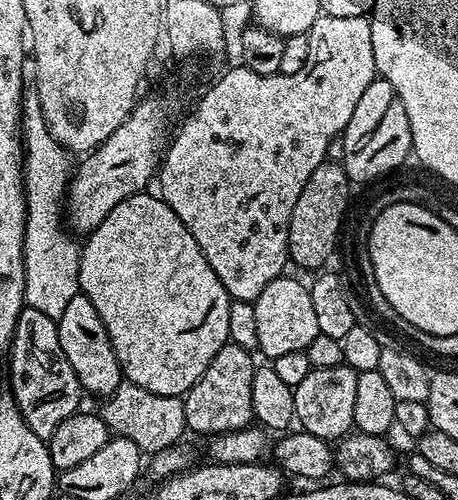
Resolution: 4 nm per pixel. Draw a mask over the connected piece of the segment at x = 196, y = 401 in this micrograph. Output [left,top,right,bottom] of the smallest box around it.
[183,341,257,436]

